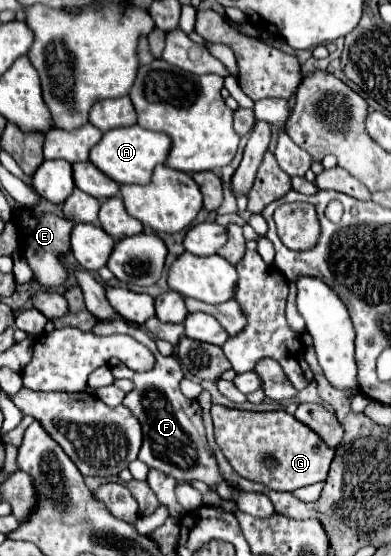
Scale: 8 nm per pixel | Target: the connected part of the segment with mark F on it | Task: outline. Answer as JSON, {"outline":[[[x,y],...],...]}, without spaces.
{"outline":[[[152,348],[156,356],[156,366],[150,372],[134,372],[128,370],[124,364],[112,368],[114,378],[128,378],[134,382],[134,390],[126,394],[124,406],[138,418],[144,432],[144,442],[140,448],[140,460],[146,462],[150,468],[156,468],[164,474],[174,476],[180,482],[192,482],[202,480],[208,486],[214,486],[218,496],[224,500],[234,500],[238,510],[256,516],[256,518],[268,518],[274,512],[274,506],[266,494],[260,492],[236,492],[234,486],[230,486],[218,468],[218,462],[206,442],[206,432],[202,424],[202,408],[198,400],[190,400],[180,392],[180,382],[184,378],[182,366],[176,358],[162,356],[156,348]]]}

